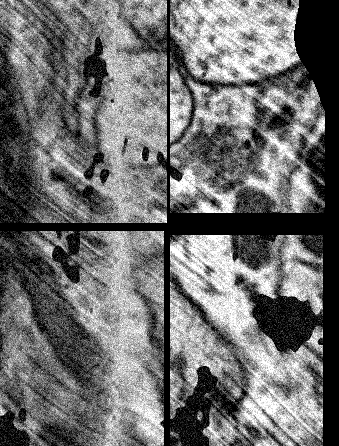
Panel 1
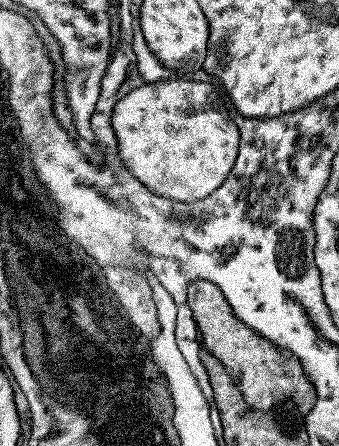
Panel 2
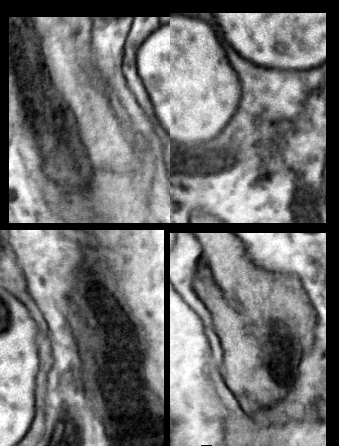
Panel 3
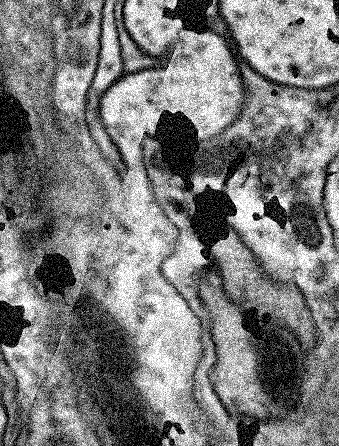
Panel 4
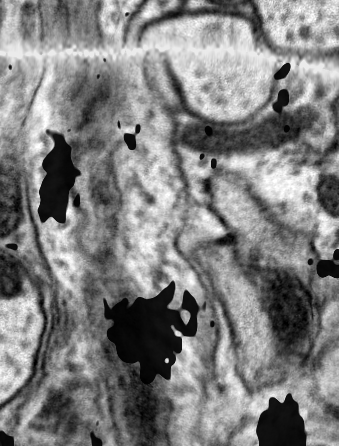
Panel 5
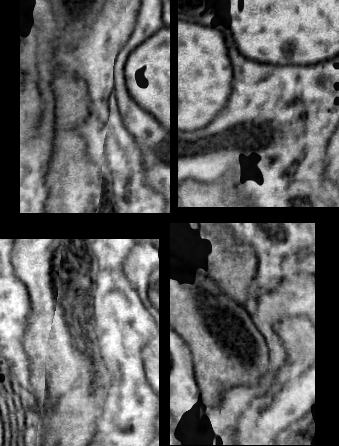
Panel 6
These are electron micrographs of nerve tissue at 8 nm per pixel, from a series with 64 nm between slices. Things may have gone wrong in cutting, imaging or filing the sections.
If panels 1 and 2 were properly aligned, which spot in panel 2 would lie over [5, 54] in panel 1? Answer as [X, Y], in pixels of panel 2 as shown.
[8, 87]

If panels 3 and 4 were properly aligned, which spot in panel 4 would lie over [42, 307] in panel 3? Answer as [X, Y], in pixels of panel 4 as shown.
[12, 366]

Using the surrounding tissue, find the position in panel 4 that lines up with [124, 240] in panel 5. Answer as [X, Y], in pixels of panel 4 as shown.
[104, 279]

